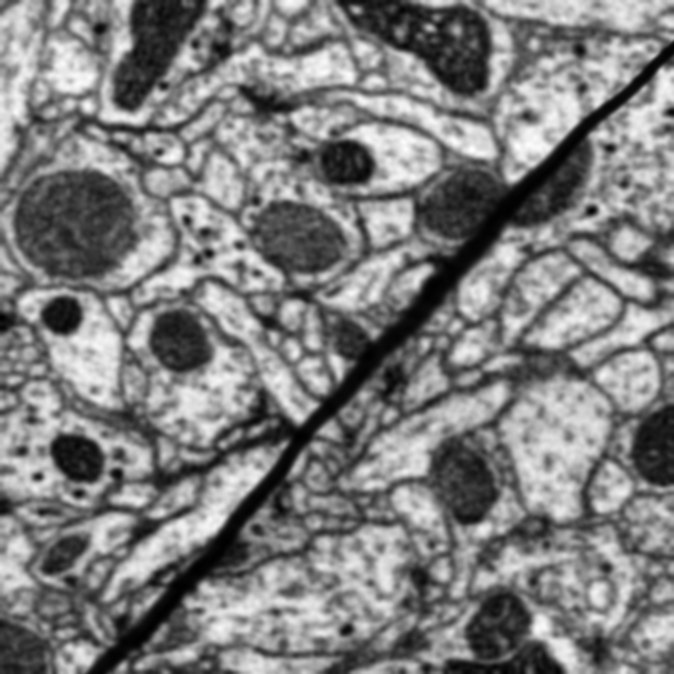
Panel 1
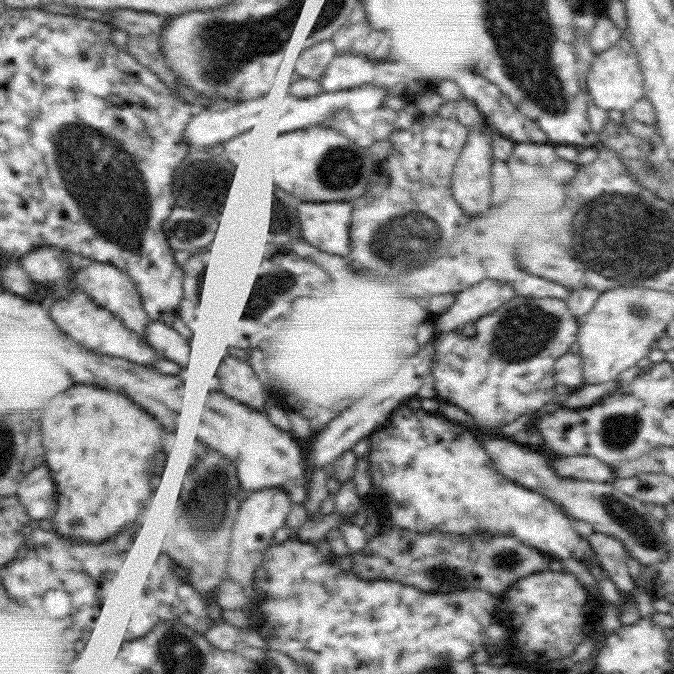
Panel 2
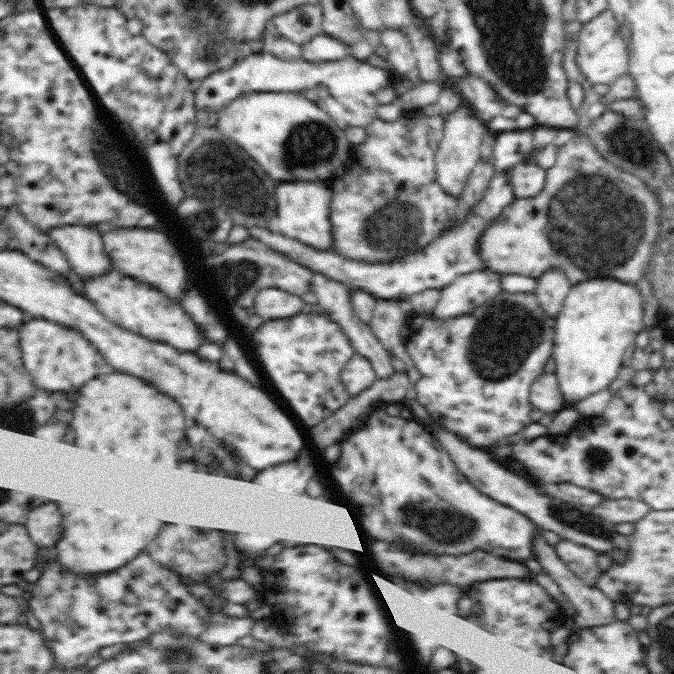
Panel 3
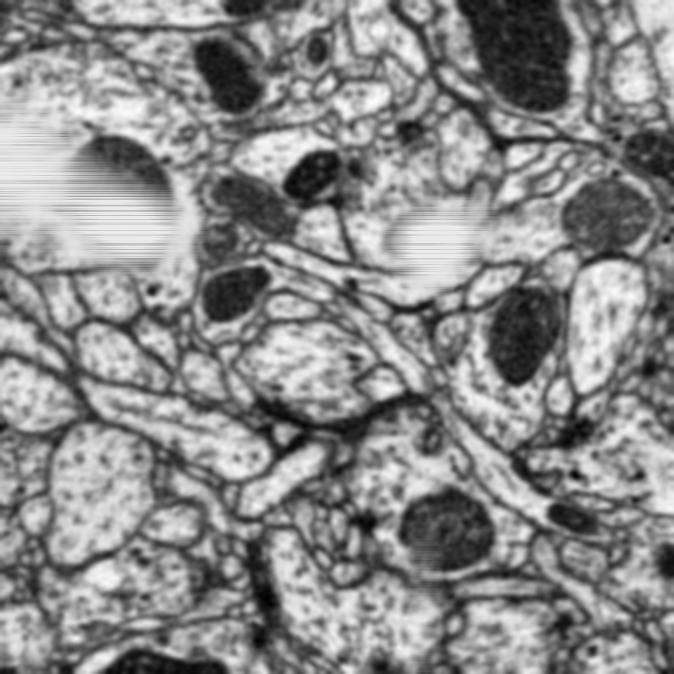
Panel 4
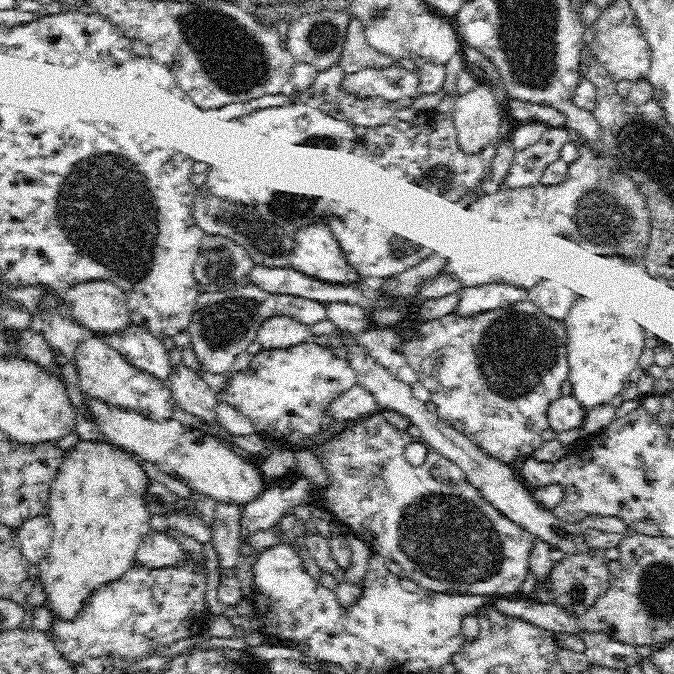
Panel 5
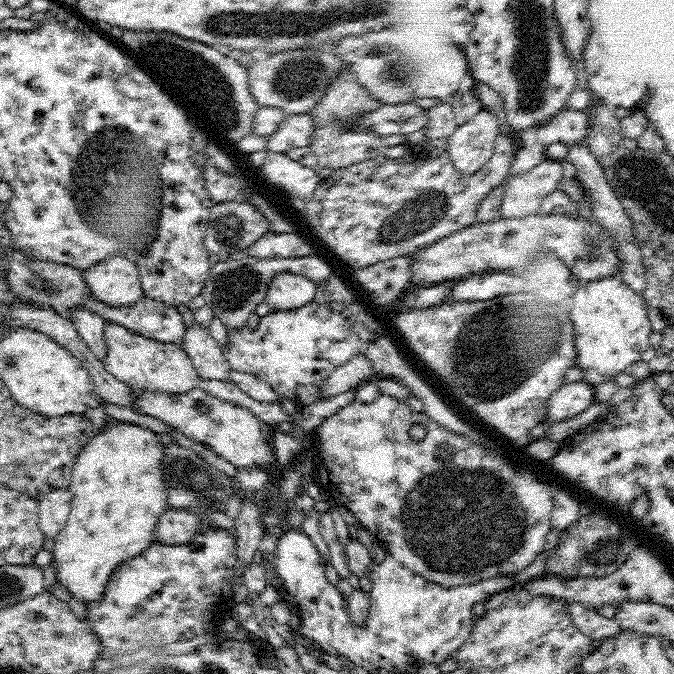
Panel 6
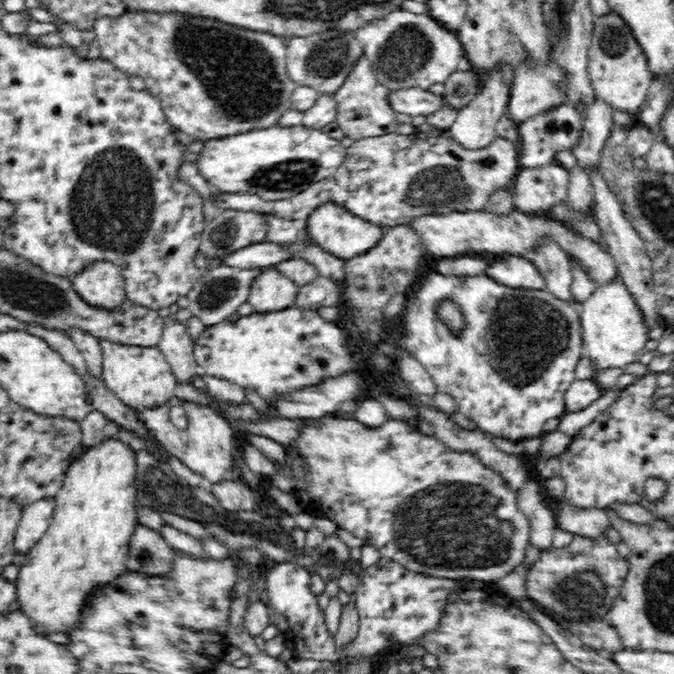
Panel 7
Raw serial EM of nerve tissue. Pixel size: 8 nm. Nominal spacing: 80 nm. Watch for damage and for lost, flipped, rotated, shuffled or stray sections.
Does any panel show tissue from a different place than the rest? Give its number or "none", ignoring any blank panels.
none

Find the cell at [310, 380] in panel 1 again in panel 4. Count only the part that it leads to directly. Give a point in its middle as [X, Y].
[385, 385]

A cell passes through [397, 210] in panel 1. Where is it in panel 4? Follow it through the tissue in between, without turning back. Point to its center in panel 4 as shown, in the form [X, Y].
[318, 230]

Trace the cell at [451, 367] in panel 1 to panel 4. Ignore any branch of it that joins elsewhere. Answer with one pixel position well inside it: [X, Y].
[158, 338]

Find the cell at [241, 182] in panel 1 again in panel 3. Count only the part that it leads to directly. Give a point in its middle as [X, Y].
[459, 152]

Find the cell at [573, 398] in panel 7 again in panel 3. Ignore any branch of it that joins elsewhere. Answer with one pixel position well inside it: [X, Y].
[546, 394]

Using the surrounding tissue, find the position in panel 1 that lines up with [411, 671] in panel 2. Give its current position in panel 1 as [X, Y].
[261, 653]

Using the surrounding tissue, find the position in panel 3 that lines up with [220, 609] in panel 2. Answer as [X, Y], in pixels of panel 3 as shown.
[223, 604]

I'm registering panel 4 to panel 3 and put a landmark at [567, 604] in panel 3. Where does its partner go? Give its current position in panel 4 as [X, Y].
[573, 607]

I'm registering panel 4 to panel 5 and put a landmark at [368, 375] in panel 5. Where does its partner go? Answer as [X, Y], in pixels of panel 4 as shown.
[393, 362]

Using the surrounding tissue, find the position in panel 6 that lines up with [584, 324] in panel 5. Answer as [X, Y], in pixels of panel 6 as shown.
[588, 312]

